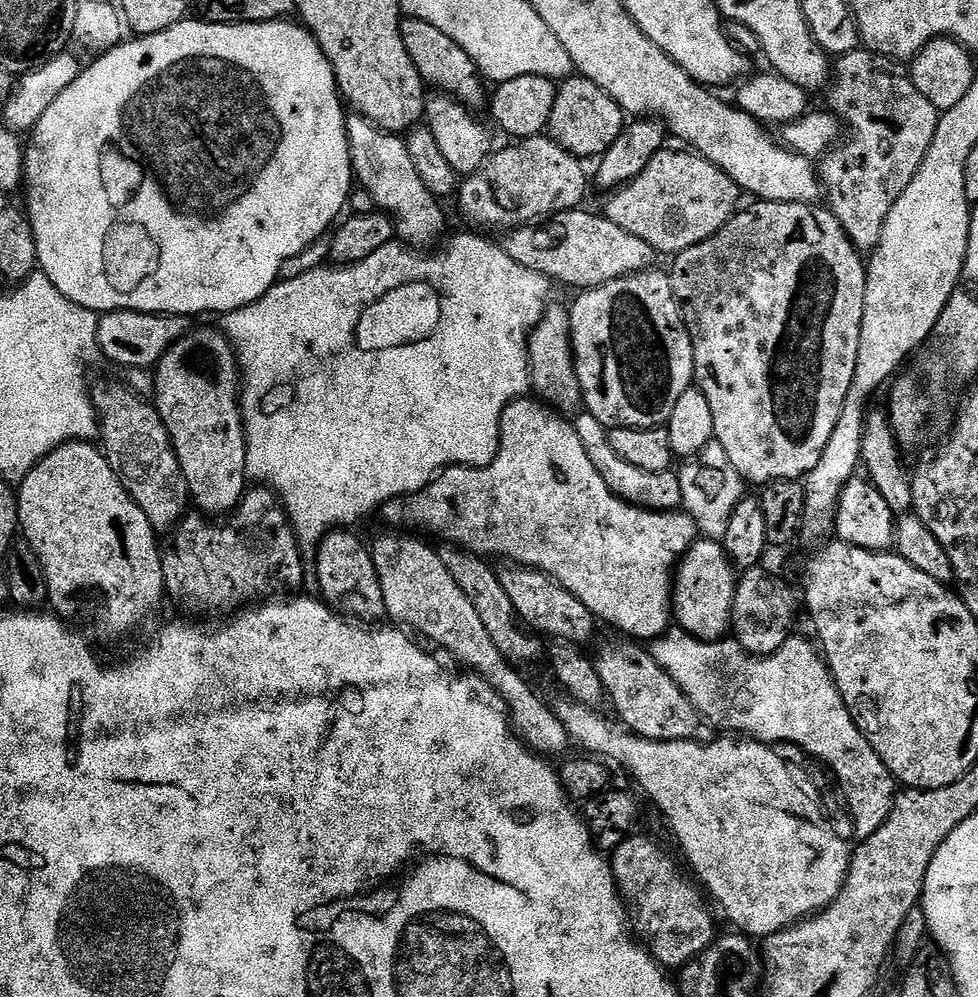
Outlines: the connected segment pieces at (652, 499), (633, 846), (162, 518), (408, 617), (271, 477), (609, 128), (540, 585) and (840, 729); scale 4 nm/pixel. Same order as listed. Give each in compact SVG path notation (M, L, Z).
M584 414L581 420L575 421L576 433L582 438L582 446L586 446L586 454L590 454L590 462L594 462L594 470L602 474L606 486L615 496L638 508L650 508L657 512L670 512L679 509L684 503L682 496L683 483L675 476L675 471L651 472L638 466L630 466L618 454L614 454L614 446L608 441L608 429L598 422L598 418Z
M644 835L621 839L617 843L620 845L617 846L616 853L611 853L610 863L616 874L616 884L625 901L634 909L635 919L636 916L640 919L640 924L648 935L646 944L652 955L665 969L680 968L692 959L693 963L716 943L716 920L708 909L709 901L705 893L693 883L681 861L676 861L658 841Z
M93 383L90 395L98 417L98 436L104 439L102 451L114 474L118 474L122 486L132 495L153 528L175 529L189 511L190 493L162 418L149 401L147 404L120 384Z
M380 536L376 541L371 541L370 551L378 582L382 586L384 611L389 617L392 615L394 619L401 620L396 621L401 625L412 624L413 633L421 632L426 639L441 644L464 663L461 665L483 676L491 689L504 699L515 731L537 753L560 752L564 747L569 747L568 731L556 717L555 711L536 697L535 690L512 669L515 667L508 657L498 650L498 646L494 646L494 642L490 642L490 634L486 634L486 626L482 626L478 610L470 606L470 598L466 598L458 582L450 578L450 570L442 566L442 558L435 547L432 549L412 536Z
M468 232L450 237L444 248L438 249L433 256L423 256L404 244L393 242L382 246L382 250L374 250L370 258L357 264L328 267L311 268L309 272L281 279L265 296L250 302L250 306L227 313L222 325L224 335L236 350L242 373L244 440L248 444L247 479L260 486L270 486L279 496L297 537L305 545L315 545L333 530L356 526L352 524L370 515L375 508L383 509L391 500L421 492L446 468L485 468L496 461L500 452L500 419L504 407L521 399L527 393L524 391L529 391L530 333L549 311L548 299L554 288L553 281L547 276L526 270L526 266L514 262L499 243L491 244Z
M576 74L559 85L546 132L574 157L599 158L606 150L610 150L610 146L614 146L616 139L624 133L625 127L626 113L616 105L614 98L607 96L594 82Z
M504 567L508 568L496 568L496 577L502 582L502 590L506 590L510 602L514 602L514 610L529 629L556 636L552 638L560 642L581 642L580 640L591 634L592 624L594 625L592 611L582 602L578 602L578 598L574 598L574 594L565 590L557 580L534 568Z
M676 626L656 637L647 645L647 649L654 662L658 662L658 666L668 671L682 694L686 694L688 701L700 711L700 715L709 725L717 724L728 731L725 733L743 734L761 742L789 740L790 743L797 744L802 751L817 756L824 764L829 764L833 774L840 776L845 790L848 791L848 804L856 811L857 818L872 820L879 814L880 808L888 810L895 805L898 781L882 762L882 758L878 758L874 746L870 746L868 737L857 726L856 719L845 706L821 649L809 640L793 634L774 654L755 656L753 652L746 651L735 638L698 640Z

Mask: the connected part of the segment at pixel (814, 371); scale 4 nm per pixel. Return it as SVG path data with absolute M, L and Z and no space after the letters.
M760 200L753 204L756 205L753 206L752 212L737 211L732 219L708 240L690 246L684 252L675 253L673 260L676 261L673 262L672 268L670 267L670 275L677 300L686 305L686 323L692 334L692 347L696 349L694 380L706 402L710 402L710 414L714 414L715 443L720 443L725 458L730 462L730 468L745 482L749 485L767 486L773 480L799 481L807 477L808 473L814 470L814 466L818 466L826 450L826 442L830 442L830 434L834 434L838 426L838 418L844 409L846 394L850 394L858 362L868 274L861 253L852 245L851 238L844 232L835 212L827 207L815 208L815 203L812 202L791 204L777 200Z

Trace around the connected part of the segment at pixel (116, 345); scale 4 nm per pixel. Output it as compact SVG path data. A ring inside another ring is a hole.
M106 312L96 325L96 344L108 360L124 368L155 369L168 349L189 331L187 316L161 316L154 312Z

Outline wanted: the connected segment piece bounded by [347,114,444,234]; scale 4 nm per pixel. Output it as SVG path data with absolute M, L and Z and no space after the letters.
M352 114L347 117L348 145L352 155L352 171L359 187L365 188L374 198L377 209L391 216L397 233L407 228L440 228L444 224L441 201L418 178L408 145L399 135L377 128L365 116Z

